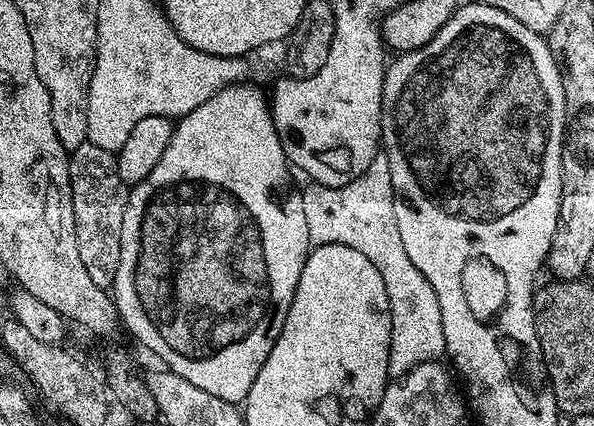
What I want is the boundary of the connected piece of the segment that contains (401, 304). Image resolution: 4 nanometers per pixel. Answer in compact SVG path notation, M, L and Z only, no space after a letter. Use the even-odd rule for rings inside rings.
M379 150L366 172L351 180L351 184L332 188L309 184L309 187L304 187L301 199L313 246L343 244L355 248L355 252L363 252L363 256L367 256L383 276L393 321L389 345L390 379L402 378L411 372L411 368L424 362L438 361L445 354L439 296L435 296L435 288L427 284L423 272L411 264L411 256L407 256L407 248L403 248L399 224L395 224L391 164L384 151Z

